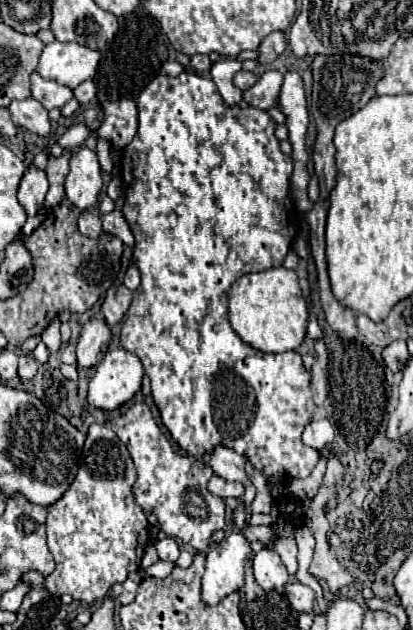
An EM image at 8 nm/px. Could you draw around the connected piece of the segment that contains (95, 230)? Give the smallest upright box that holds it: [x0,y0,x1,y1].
[78,209,102,239]

